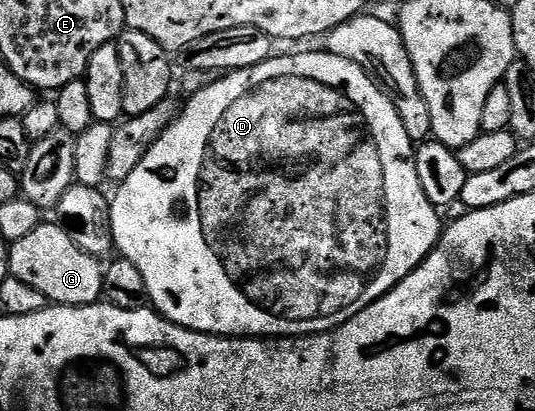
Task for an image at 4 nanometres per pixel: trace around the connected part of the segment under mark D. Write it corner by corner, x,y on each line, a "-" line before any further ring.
326,51
295,53
292,57
272,55
266,61
262,61
260,65
254,65
248,69
237,69
215,80
219,79
220,81
213,82
208,89
197,90
188,99
187,106
184,109
182,106
181,112
172,121
171,126
153,142
147,154
141,159
141,163
137,163
137,171
133,171
133,175
129,175
129,179
122,181
116,188
119,190
116,191
115,197
113,193
110,198
111,226
118,256
133,263
133,266
141,271
141,276
145,279
145,287
148,288
150,304
155,312
160,317
166,317
173,324
180,325
183,329
192,329
194,333
210,333
213,337
242,337
244,339
307,339
312,335
332,332
349,319
353,319
361,311
365,311
365,307
369,307
375,301
380,301
393,286
406,279
431,254
431,250
439,242
441,236
440,210
431,205
425,191
421,191
421,179
417,179
417,167
414,162
416,146
409,139
409,135
405,131
405,123
401,123
395,104
377,84
376,78
350,59
341,59

